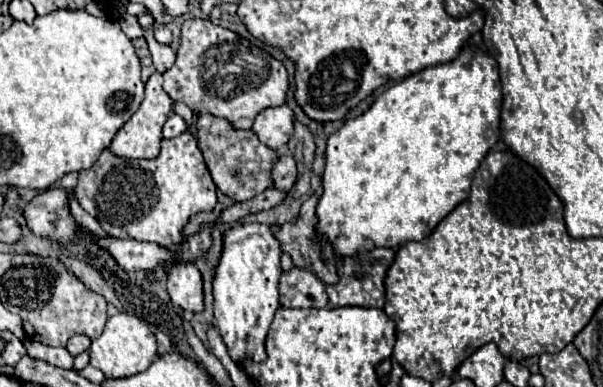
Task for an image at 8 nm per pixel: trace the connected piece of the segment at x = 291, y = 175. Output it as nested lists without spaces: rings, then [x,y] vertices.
[[[281,155],[275,169],[273,169],[273,179],[275,179],[275,187],[289,191],[295,181],[297,181],[297,163],[295,159],[291,159],[291,155]]]

